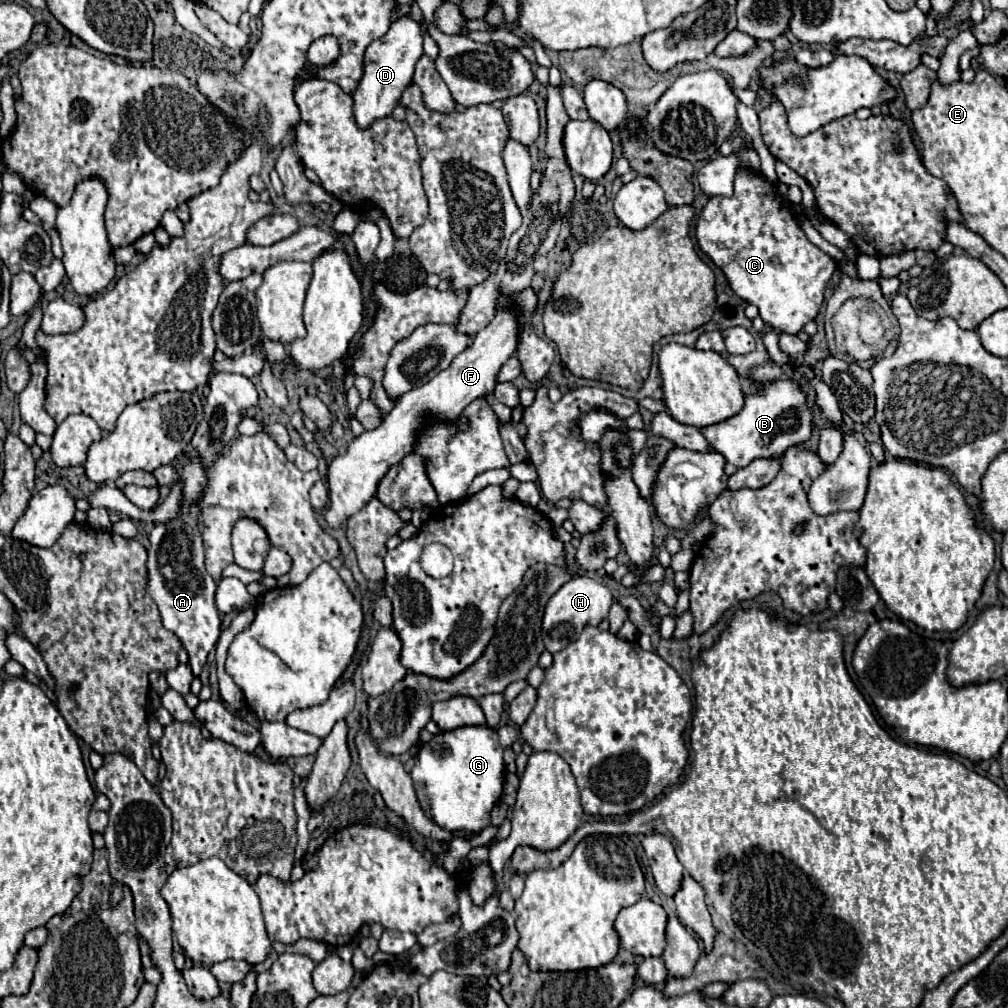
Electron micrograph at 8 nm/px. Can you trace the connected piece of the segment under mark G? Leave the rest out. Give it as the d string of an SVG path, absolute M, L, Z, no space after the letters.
M486 725L438 733L432 741L420 747L412 779L424 813L428 813L428 817L442 829L482 831L488 825L492 807L502 795L504 783L504 761L498 733Z

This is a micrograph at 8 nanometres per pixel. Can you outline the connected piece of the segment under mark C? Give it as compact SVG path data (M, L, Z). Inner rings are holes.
M742 165L736 171L734 195L710 197L702 207L696 221L696 239L700 249L712 259L712 263L722 269L732 291L746 303L756 305L762 321L780 333L796 335L808 321L812 321L818 315L824 303L824 291L834 271L838 269L832 257L828 257L824 251L820 251L816 245L808 241L806 233L796 221L790 203L784 197L780 197L776 185L760 173L750 171Z

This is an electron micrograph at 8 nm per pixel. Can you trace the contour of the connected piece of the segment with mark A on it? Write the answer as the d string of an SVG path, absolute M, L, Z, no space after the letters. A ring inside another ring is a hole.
M184 505L184 517L168 525L156 525L150 533L148 549L148 593L156 601L162 623L176 633L190 657L194 677L200 675L208 653L220 637L220 613L214 601L216 581L206 573L200 529L196 525L196 505Z

